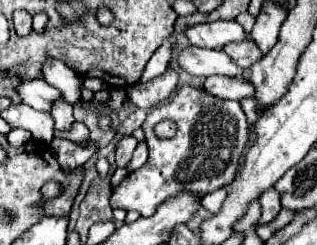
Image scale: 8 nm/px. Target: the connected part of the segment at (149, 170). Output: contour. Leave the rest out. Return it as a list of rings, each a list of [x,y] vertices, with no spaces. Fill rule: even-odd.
[[[191,85],[179,87],[171,95],[169,103],[153,107],[143,129],[149,145],[149,159],[141,169],[131,171],[117,187],[113,187],[111,193],[113,209],[139,211],[143,217],[153,215],[161,201],[177,195],[179,191],[189,191],[203,199],[207,193],[229,185],[237,173],[237,163],[251,133],[251,125],[247,123],[239,101],[219,99]],[[165,119],[177,125],[177,133],[171,139],[159,139],[155,135],[155,125]]]

